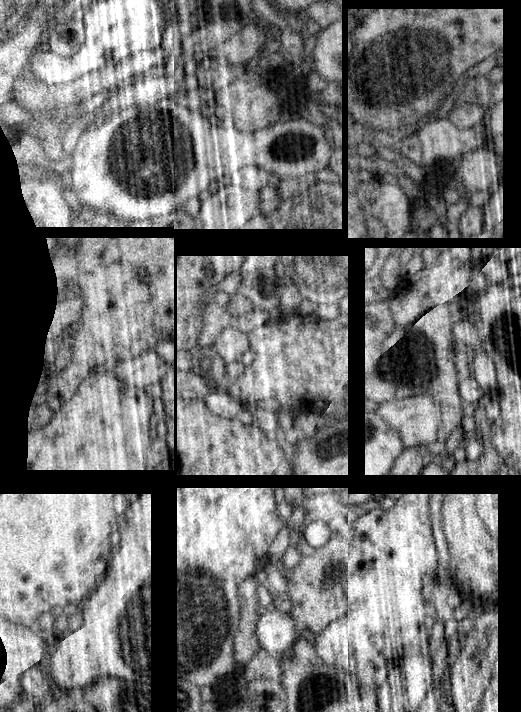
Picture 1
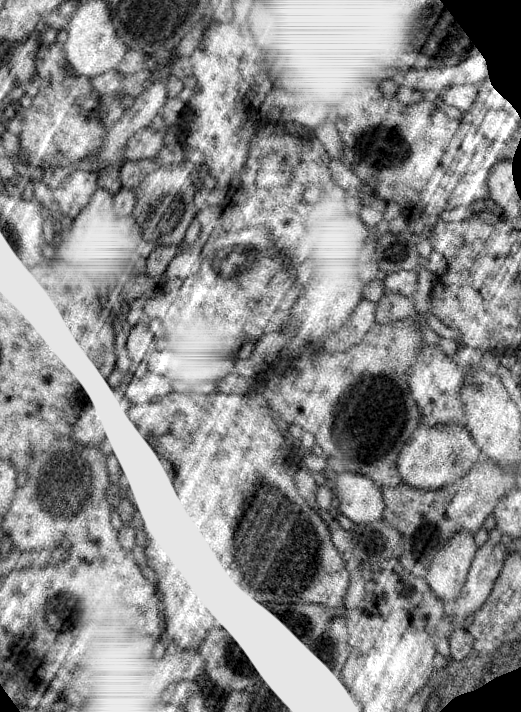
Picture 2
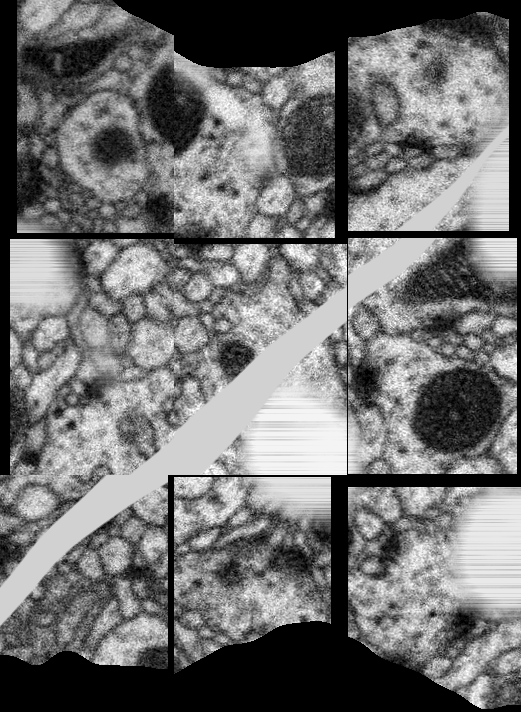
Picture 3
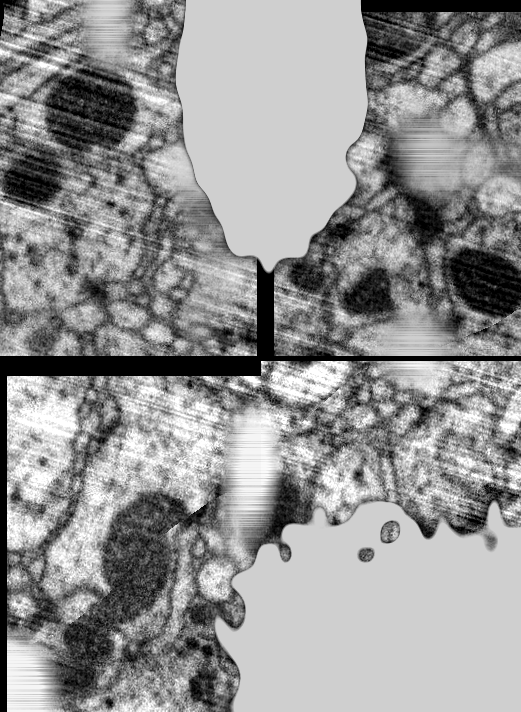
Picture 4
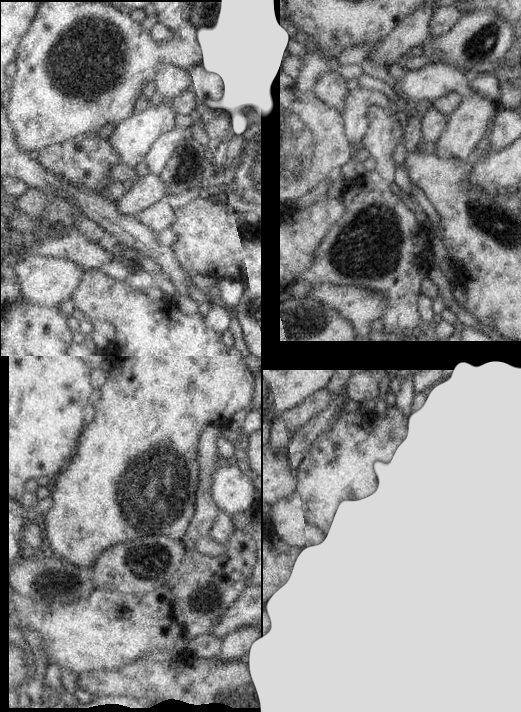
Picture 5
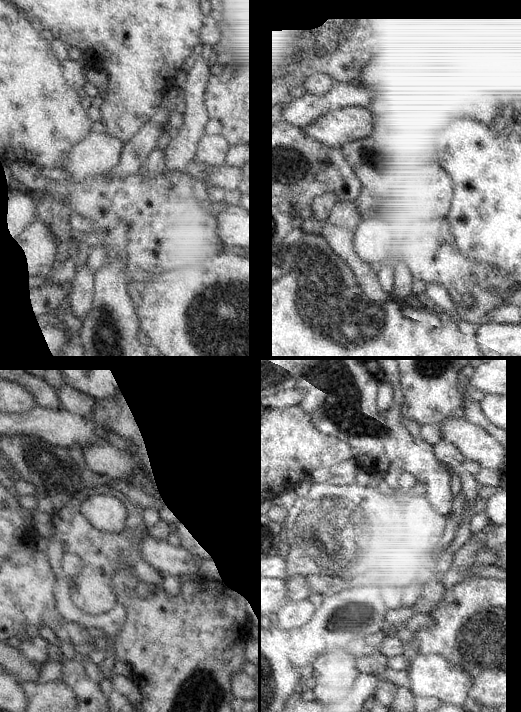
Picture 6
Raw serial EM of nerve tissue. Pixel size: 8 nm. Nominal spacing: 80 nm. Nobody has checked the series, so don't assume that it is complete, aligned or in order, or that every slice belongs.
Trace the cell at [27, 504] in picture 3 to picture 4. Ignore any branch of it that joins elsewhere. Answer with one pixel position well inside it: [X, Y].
[458, 121]

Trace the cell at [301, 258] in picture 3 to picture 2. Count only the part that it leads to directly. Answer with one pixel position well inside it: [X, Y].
[144, 391]

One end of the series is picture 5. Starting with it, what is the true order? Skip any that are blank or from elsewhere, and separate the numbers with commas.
5, 6, 1, 4, 2, 3

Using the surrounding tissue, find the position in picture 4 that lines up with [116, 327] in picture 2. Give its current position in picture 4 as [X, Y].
[160, 250]

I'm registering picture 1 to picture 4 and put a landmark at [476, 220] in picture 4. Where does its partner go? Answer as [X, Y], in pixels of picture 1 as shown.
[518, 285]

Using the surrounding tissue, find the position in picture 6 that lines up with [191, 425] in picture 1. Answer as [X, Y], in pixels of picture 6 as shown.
[136, 95]

